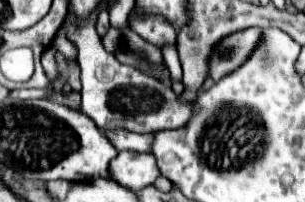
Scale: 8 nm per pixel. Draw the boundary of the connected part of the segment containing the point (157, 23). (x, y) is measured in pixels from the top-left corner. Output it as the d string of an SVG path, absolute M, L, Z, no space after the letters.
M137 16L135 22L129 22L131 30L135 30L143 40L147 40L149 44L157 46L159 50L167 44L175 44L177 42L177 34L175 30L169 26L169 22L165 22L165 18L157 18L157 16Z

